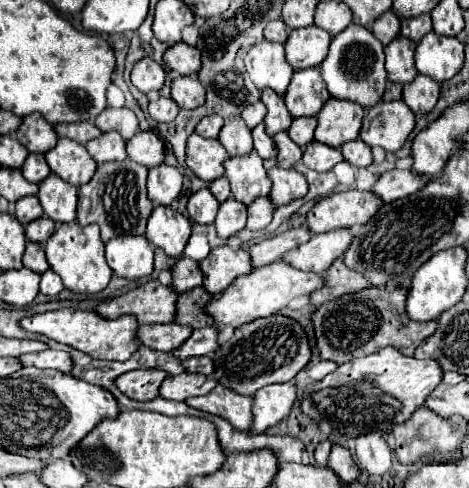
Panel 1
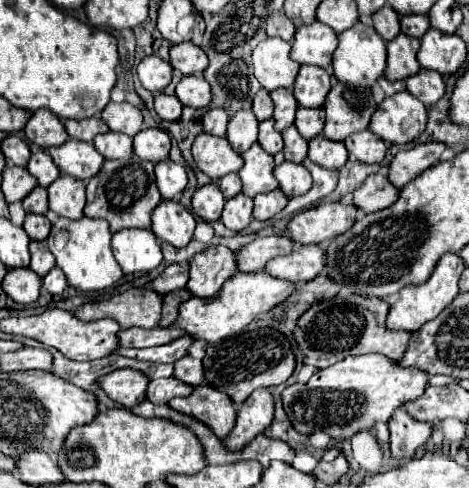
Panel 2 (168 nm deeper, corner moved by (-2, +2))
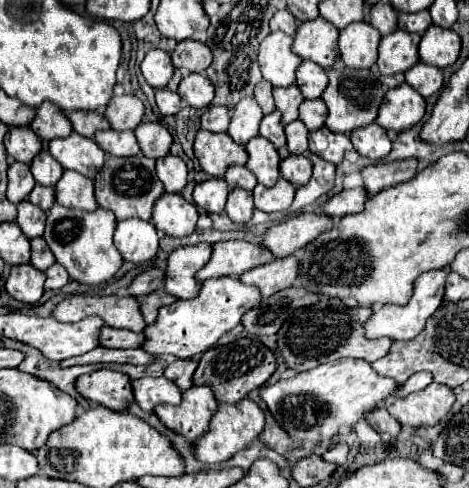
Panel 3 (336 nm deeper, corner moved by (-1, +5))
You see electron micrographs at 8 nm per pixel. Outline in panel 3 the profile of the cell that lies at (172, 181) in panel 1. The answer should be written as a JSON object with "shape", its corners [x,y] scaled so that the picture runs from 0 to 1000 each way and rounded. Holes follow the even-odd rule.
{"shape":[[[354,318],[333,326],[333,359],[350,375],[350,387],[358,395],[384,395],[397,379],[397,334],[375,318]]]}

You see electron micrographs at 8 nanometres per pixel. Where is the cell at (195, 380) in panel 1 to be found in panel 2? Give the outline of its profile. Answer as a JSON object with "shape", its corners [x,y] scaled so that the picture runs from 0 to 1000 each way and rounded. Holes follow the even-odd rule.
{"shape":[[[373,770],[339,775],[339,779],[318,783],[313,820],[322,820],[326,828],[356,828],[360,820],[377,811],[403,811],[412,799],[416,799],[412,791],[394,791],[394,783],[377,779]]]}

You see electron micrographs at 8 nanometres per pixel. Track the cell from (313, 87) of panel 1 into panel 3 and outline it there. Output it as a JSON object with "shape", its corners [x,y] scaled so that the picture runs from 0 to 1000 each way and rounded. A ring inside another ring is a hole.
{"shape":[[[644,125],[631,145],[631,174],[652,203],[678,203],[699,174],[695,145],[670,125]]]}

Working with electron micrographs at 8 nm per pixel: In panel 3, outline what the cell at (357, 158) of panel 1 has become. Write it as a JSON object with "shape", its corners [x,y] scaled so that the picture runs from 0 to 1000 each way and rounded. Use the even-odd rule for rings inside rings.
{"shape":[[[806,252],[755,264],[746,273],[746,285],[751,285],[755,305],[793,330],[814,330],[836,305],[823,264],[814,264]]]}

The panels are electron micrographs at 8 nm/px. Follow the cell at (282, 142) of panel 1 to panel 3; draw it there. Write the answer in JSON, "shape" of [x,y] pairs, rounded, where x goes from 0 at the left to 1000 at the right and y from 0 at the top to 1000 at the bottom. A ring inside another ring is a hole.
{"shape":[[[640,244],[610,256],[610,281],[614,281],[618,314],[648,318],[657,309],[657,264]]]}

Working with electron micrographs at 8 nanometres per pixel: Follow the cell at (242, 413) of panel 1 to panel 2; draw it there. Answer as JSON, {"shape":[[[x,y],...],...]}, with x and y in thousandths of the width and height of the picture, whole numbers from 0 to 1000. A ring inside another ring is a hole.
{"shape":[[[446,787],[420,791],[407,811],[369,816],[360,824],[360,832],[382,844],[424,857],[467,898],[480,898],[480,889],[488,889],[488,881],[497,881],[497,865],[505,861],[505,836],[501,836],[497,820],[480,803],[471,803]]]}

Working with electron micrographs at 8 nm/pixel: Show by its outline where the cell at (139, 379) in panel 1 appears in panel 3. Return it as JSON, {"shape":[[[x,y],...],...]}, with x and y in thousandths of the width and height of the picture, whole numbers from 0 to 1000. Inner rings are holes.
{"shape":[[[239,756],[171,768],[171,777],[162,777],[162,801],[179,818],[222,830],[239,842],[269,842],[269,834],[286,822],[273,768]]]}

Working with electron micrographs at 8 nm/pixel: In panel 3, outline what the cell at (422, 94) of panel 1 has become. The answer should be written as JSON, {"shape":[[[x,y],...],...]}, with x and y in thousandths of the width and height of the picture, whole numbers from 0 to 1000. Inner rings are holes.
{"shape":[[[887,129],[866,145],[866,170],[878,174],[900,199],[917,199],[942,182],[942,141]]]}

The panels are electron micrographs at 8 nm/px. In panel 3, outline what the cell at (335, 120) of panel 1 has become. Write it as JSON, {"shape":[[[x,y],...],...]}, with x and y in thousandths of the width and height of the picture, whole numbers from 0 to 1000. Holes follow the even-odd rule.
{"shape":[[[704,141],[699,145],[704,170],[695,178],[695,186],[687,191],[691,211],[699,215],[699,244],[695,244],[695,260],[712,273],[746,273],[759,260],[776,260],[797,252],[802,236],[806,236],[806,219],[810,207],[819,199],[819,178],[810,170],[806,158],[793,154],[789,141]]]}

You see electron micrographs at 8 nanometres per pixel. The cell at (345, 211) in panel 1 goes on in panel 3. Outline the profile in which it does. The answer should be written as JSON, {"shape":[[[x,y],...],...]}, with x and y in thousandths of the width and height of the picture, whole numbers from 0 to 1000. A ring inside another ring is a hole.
{"shape":[[[644,436],[631,441],[606,457],[593,457],[559,482],[563,510],[571,510],[584,527],[614,527],[631,514],[648,510],[665,490],[674,490],[682,477],[704,473],[712,453],[695,441],[678,436]]]}

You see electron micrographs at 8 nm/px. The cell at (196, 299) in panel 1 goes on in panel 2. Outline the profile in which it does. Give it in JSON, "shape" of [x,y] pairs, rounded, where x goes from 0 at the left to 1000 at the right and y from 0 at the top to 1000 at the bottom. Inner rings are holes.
{"shape":[[[390,590],[390,594],[369,594],[360,602],[348,607],[348,643],[343,643],[343,660],[339,668],[365,668],[373,656],[377,656],[377,643],[382,643],[382,627],[386,619],[403,615],[403,598]]]}

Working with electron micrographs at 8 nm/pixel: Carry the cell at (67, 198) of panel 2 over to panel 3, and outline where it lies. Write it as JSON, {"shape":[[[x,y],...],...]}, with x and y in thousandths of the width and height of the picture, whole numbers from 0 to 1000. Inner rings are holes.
{"shape":[[[136,350],[132,367],[119,375],[115,387],[119,387],[119,412],[136,424],[183,428],[183,432],[209,428],[196,367],[162,350]]]}

